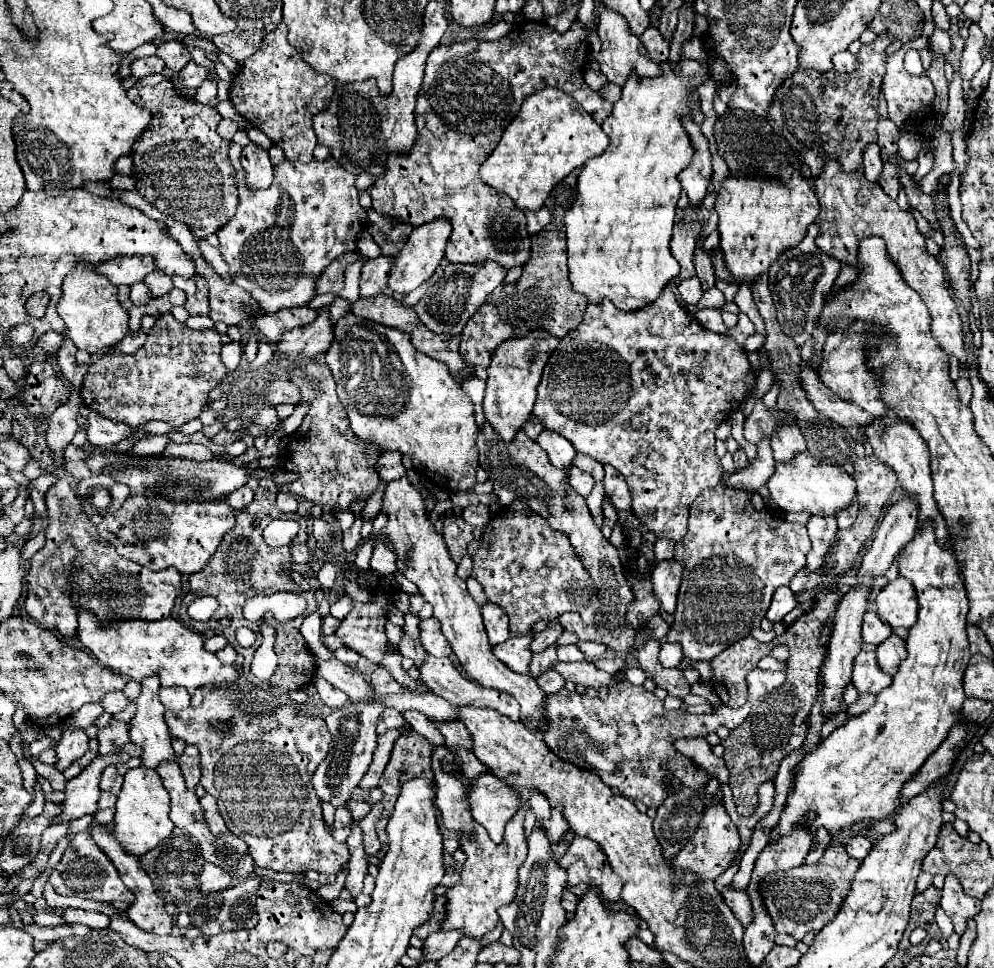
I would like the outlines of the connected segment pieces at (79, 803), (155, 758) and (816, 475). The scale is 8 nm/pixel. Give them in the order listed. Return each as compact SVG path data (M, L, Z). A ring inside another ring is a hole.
M112 754L96 756L78 776L68 780L66 784L66 800L62 804L62 814L58 820L74 820L82 818L86 814L94 814L98 810L98 798L100 798L100 778L106 766L118 764L120 760Z
M160 678L142 680L142 692L136 698L136 716L130 722L130 740L144 748L142 764L156 768L162 760L176 760L170 728L164 722L164 708L158 698Z
M810 452L798 454L790 464L776 464L776 472L768 480L772 500L784 512L808 512L812 516L834 516L856 498L856 482L844 470L816 460Z

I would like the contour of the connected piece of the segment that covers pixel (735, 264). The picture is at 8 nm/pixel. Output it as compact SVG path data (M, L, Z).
M794 174L790 184L728 176L716 200L716 212L720 216L720 252L732 280L752 286L756 278L768 272L782 252L802 242L806 230L814 224L818 210L816 194L802 174Z

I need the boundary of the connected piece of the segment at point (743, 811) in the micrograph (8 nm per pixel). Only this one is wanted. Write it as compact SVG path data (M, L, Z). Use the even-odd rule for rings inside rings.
M834 592L818 594L816 604L810 612L802 614L800 620L796 620L792 626L784 630L784 634L776 636L772 642L786 644L792 650L792 656L788 660L788 676L786 684L777 688L762 699L762 714L749 716L746 722L742 722L736 730L730 732L726 740L720 744L724 746L724 762L730 770L730 790L734 794L736 810L740 816L752 816L758 808L758 786L766 780L772 780L776 776L776 770L784 756L788 756L792 750L804 744L806 728L808 728L808 712L812 704L816 702L816 684L818 684L818 666L822 666L826 644L832 632L832 618L836 612L840 596ZM766 704L773 705L772 708Z

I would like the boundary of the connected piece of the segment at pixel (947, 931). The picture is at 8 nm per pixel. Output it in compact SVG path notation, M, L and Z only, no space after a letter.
M940 905L936 908L935 920L942 932L942 940L940 941L941 946L942 948L949 948L947 939L954 932L954 928L952 921L946 916Z

